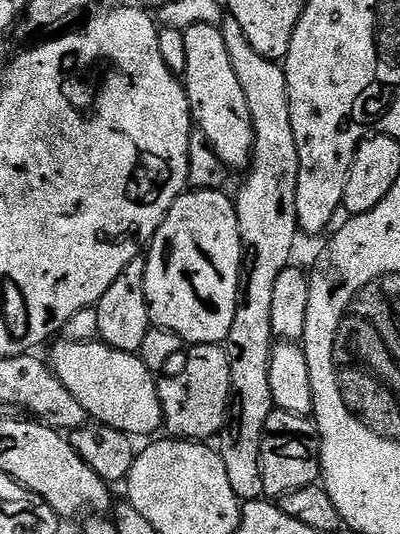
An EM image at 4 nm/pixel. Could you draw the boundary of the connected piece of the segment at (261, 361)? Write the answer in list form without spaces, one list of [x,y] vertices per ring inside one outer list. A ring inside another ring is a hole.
[[[223,17],[220,29],[232,60],[232,68],[236,72],[236,80],[240,80],[240,88],[244,88],[248,112],[254,125],[254,152],[245,171],[246,179],[236,193],[234,203],[238,213],[244,265],[236,320],[232,320],[232,332],[228,332],[224,343],[230,369],[232,401],[220,453],[228,472],[228,484],[232,484],[232,492],[236,492],[242,502],[257,502],[264,495],[264,480],[260,476],[262,436],[266,432],[268,416],[276,409],[272,388],[268,385],[270,351],[276,342],[272,332],[272,288],[276,288],[280,272],[291,265],[294,241],[300,238],[296,212],[300,156],[296,152],[296,136],[292,132],[285,69],[279,63],[269,62],[251,48],[248,36],[244,36],[244,28],[240,28],[235,18]]]

